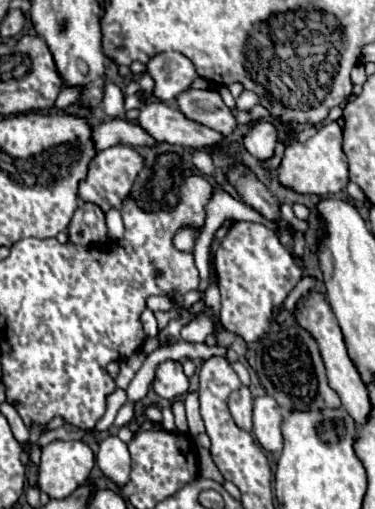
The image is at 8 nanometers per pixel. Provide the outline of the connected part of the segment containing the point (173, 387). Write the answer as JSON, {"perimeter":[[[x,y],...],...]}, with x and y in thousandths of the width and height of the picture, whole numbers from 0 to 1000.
{"perimeter":[[[443,705],[421,717],[405,760],[411,760],[416,776],[427,776],[432,784],[448,784],[448,788],[464,792],[464,784],[501,772],[507,745],[491,737],[491,725],[485,725],[480,709]]]}

